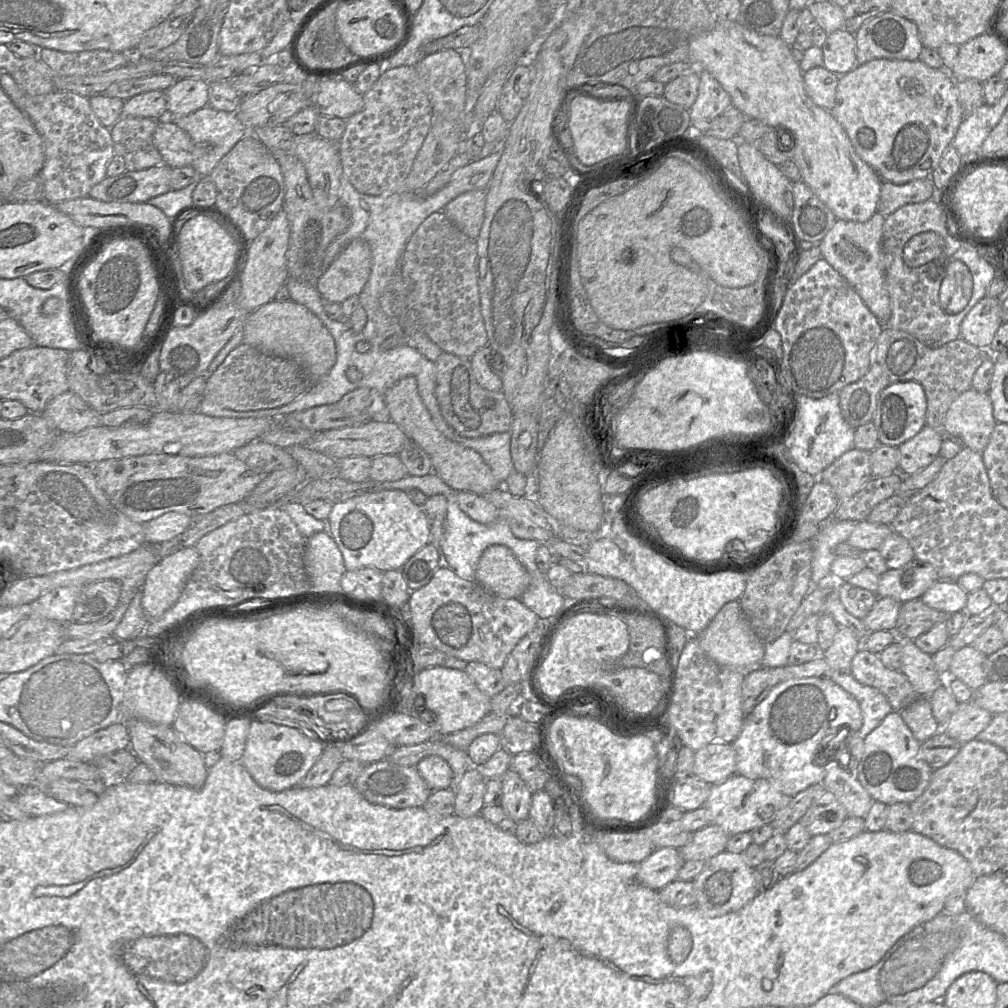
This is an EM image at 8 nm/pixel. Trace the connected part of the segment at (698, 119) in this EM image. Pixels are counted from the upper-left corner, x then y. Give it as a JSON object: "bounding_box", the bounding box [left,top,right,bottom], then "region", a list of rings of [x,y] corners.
{"bounding_box":[689,69,732,133],"region":[[[699,69],[700,84],[697,98],[689,109],[691,125],[701,133],[711,122],[732,105],[730,95],[706,70]]]}

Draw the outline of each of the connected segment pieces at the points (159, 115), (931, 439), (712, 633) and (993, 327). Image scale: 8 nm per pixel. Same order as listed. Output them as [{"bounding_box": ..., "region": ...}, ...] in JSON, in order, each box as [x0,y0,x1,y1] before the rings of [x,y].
[{"bounding_box":[122,91,167,119],"region":[[[148,91],[124,101],[122,117],[164,119],[166,116],[167,101],[164,91]]]},{"bounding_box":[897,426,943,476],"region":[[[925,426],[913,438],[899,445],[897,472],[909,476],[932,463],[939,456],[943,437],[941,430]]]},{"bounding_box":[691,600,765,669],"region":[[[738,600],[725,604],[709,625],[698,634],[691,634],[697,639],[703,651],[717,664],[729,669],[758,669],[765,668],[760,665],[764,656],[764,643],[752,630]]]},{"bounding_box":[960,297,1002,350],"region":[[[984,297],[971,308],[962,320],[960,337],[973,346],[989,350],[1002,323],[998,299]]]}]

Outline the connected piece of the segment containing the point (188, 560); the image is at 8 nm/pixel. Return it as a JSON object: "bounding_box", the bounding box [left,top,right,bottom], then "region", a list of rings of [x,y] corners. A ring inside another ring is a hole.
{"bounding_box":[141,546,199,619],"region":[[[191,546],[166,556],[152,567],[142,586],[141,606],[148,619],[159,618],[177,602],[198,562],[199,553]]]}

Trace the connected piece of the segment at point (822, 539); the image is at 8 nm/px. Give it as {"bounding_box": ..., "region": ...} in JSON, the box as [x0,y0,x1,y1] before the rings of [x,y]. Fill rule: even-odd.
{"bounding_box":[809,517,857,591],"region":[[[832,517],[828,521],[819,522],[819,532],[814,538],[810,539],[812,562],[809,591],[816,589],[819,581],[831,573],[836,546],[847,542],[857,523],[853,520],[838,521],[832,519]]]}

